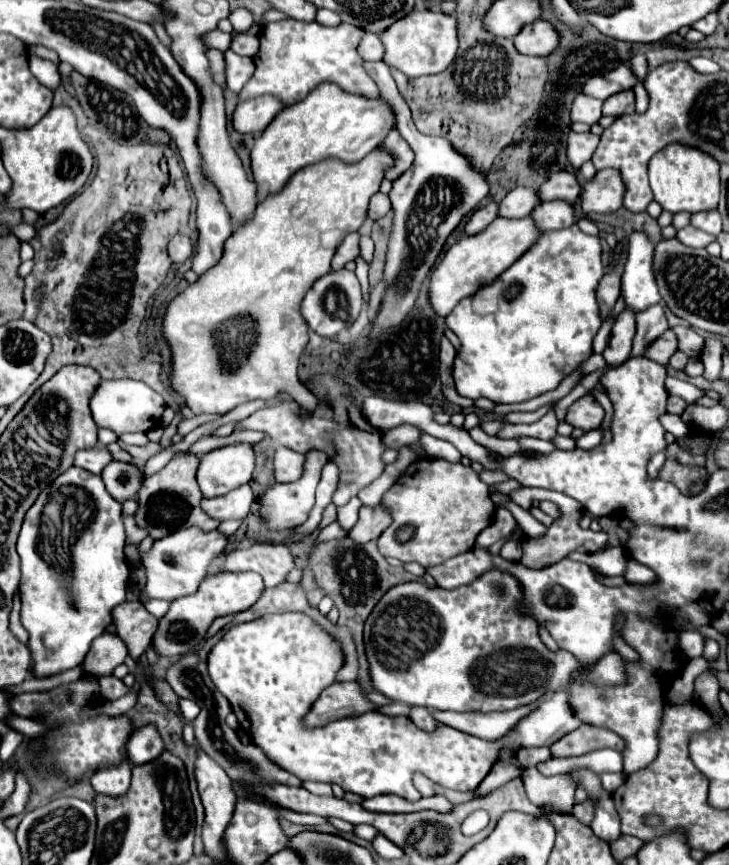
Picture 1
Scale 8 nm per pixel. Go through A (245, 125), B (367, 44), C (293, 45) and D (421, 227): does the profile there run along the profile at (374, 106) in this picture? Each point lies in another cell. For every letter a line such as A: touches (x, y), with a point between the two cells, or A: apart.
A: touches (269, 122)
B: apart
C: touches (339, 87)
D: touches (390, 109)

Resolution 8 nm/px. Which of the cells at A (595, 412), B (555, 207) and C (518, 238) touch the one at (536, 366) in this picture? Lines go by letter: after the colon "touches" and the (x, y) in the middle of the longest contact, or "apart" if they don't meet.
A: apart
B: touches (559, 228)
C: touches (495, 278)

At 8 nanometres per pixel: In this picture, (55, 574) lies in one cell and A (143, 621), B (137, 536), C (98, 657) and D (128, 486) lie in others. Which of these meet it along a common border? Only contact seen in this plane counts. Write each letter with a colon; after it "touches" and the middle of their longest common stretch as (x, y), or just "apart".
A: touches (113, 608)
B: touches (124, 530)
C: touches (90, 645)
D: touches (108, 491)

